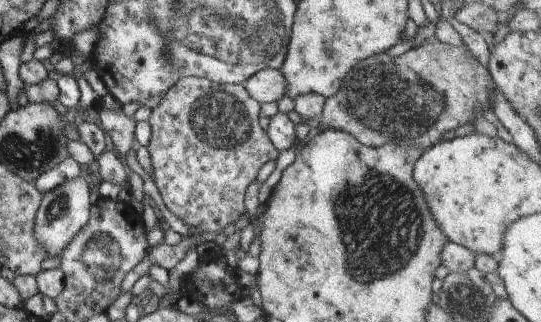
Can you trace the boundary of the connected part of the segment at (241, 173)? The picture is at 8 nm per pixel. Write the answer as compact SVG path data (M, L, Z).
M187 76L175 82L169 91L161 98L161 101L155 108L151 109L148 122L151 127L151 138L147 145L147 152L149 155L150 165L152 167L152 178L155 182L161 200L165 208L171 212L171 215L181 220L182 223L189 228L197 228L199 232L217 233L223 231L227 224L235 223L235 221L244 213L243 205L244 194L247 186L255 179L257 172L263 164L275 161L278 158L278 152L271 145L266 132L263 132L259 126L260 104L249 97L241 85L221 85L209 81L207 78L200 78L195 76Z

